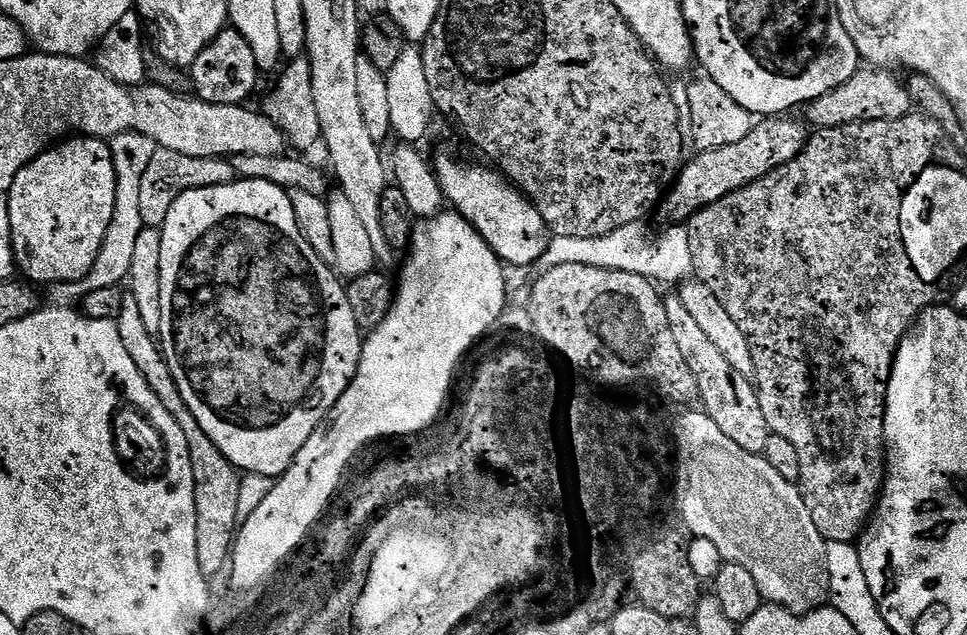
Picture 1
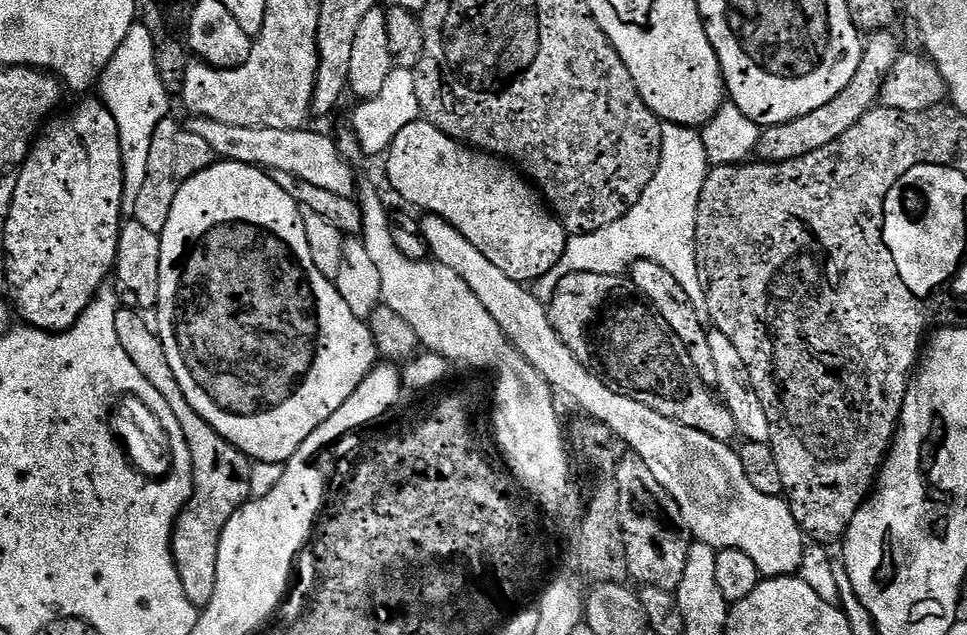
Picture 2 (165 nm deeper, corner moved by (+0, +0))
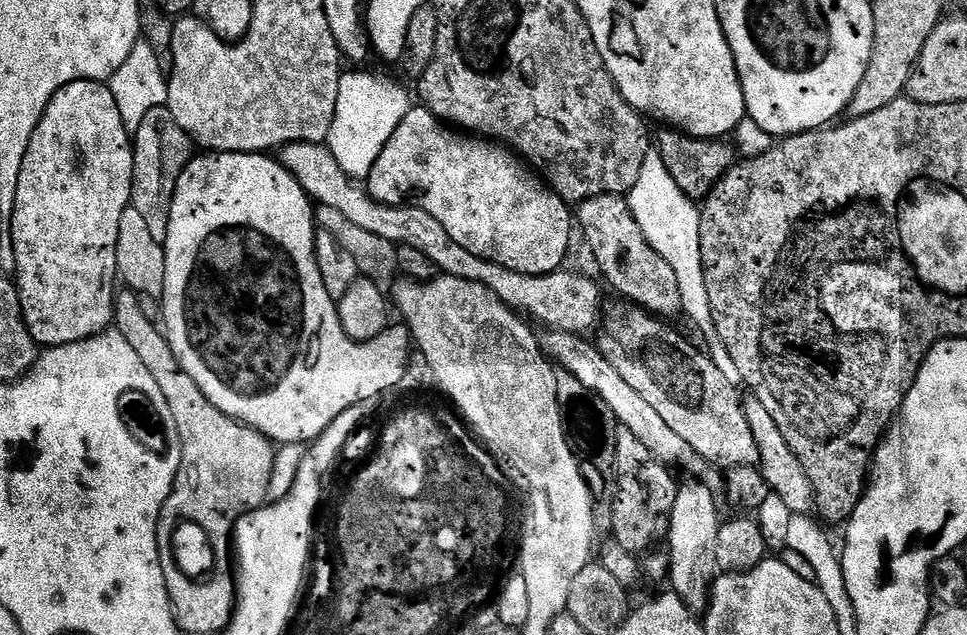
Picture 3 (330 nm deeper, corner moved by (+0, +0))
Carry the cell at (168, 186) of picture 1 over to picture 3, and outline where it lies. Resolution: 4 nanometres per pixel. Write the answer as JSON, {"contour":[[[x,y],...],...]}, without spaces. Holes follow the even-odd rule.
{"contour":[[[167,106],[150,110],[146,118],[142,118],[142,126],[134,134],[132,146],[134,154],[134,178],[132,179],[131,207],[142,214],[147,223],[154,242],[163,244],[170,226],[170,206],[178,186],[178,178],[182,178],[182,170],[192,161],[194,145],[192,139],[174,122],[174,114],[170,114]]]}

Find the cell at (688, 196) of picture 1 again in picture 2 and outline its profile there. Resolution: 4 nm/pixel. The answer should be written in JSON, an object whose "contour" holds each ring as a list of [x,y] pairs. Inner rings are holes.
{"contour":[[[877,30],[867,37],[858,70],[854,70],[854,78],[846,82],[846,90],[842,90],[842,94],[826,102],[826,106],[810,110],[810,114],[802,114],[802,118],[764,128],[760,133],[760,141],[757,142],[755,155],[766,164],[781,164],[794,158],[806,158],[806,154],[814,154],[814,150],[822,150],[822,146],[830,146],[830,142],[842,138],[842,134],[846,134],[846,130],[850,130],[850,126],[854,126],[854,122],[858,122],[862,114],[877,107],[886,74],[890,74],[902,51],[902,45],[890,33],[888,30]]]}

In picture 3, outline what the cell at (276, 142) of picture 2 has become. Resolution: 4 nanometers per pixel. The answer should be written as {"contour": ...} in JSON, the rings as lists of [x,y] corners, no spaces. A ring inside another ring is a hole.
{"contour":[[[285,144],[279,149],[278,159],[317,205],[325,204],[346,214],[349,222],[362,226],[362,230],[370,230],[370,234],[378,234],[378,238],[386,238],[386,242],[422,250],[422,254],[426,254],[426,258],[430,258],[430,262],[434,262],[441,273],[486,286],[491,292],[498,294],[500,301],[513,312],[525,317],[533,316],[538,323],[545,324],[545,329],[588,334],[596,323],[601,323],[600,303],[604,296],[590,277],[579,276],[578,273],[567,270],[551,272],[545,276],[518,274],[514,270],[506,270],[506,266],[478,258],[470,254],[470,250],[462,250],[462,246],[458,246],[458,242],[454,242],[454,238],[450,238],[450,234],[442,230],[442,222],[438,222],[438,218],[430,218],[426,210],[407,206],[389,208],[387,204],[373,200],[367,187],[361,181],[347,176],[342,166],[338,166],[332,151],[324,144]]]}

